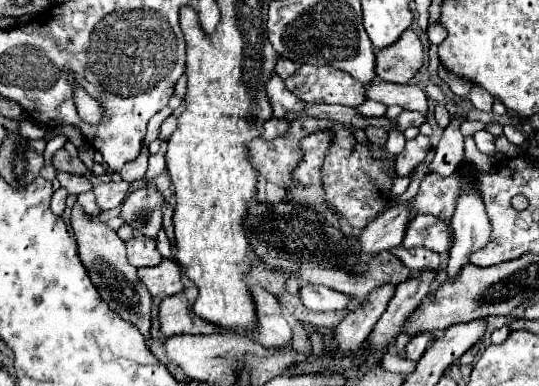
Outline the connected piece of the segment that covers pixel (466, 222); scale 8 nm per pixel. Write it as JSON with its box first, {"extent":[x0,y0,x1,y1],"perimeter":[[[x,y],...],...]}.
{"extent":[447,185,491,277],"perimeter":[[[463,185],[463,193],[459,193],[459,201],[451,217],[451,227],[453,247],[449,253],[447,273],[449,277],[455,277],[459,269],[469,263],[469,255],[487,245],[491,235],[491,223],[485,213],[483,197],[479,197],[471,185]]]}

